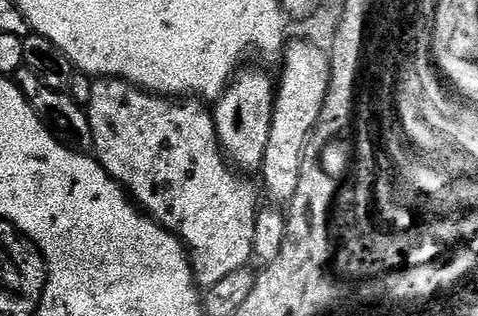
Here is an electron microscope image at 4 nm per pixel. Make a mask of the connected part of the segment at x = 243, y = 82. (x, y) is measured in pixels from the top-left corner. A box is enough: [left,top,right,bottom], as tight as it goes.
[211,69,274,176]

